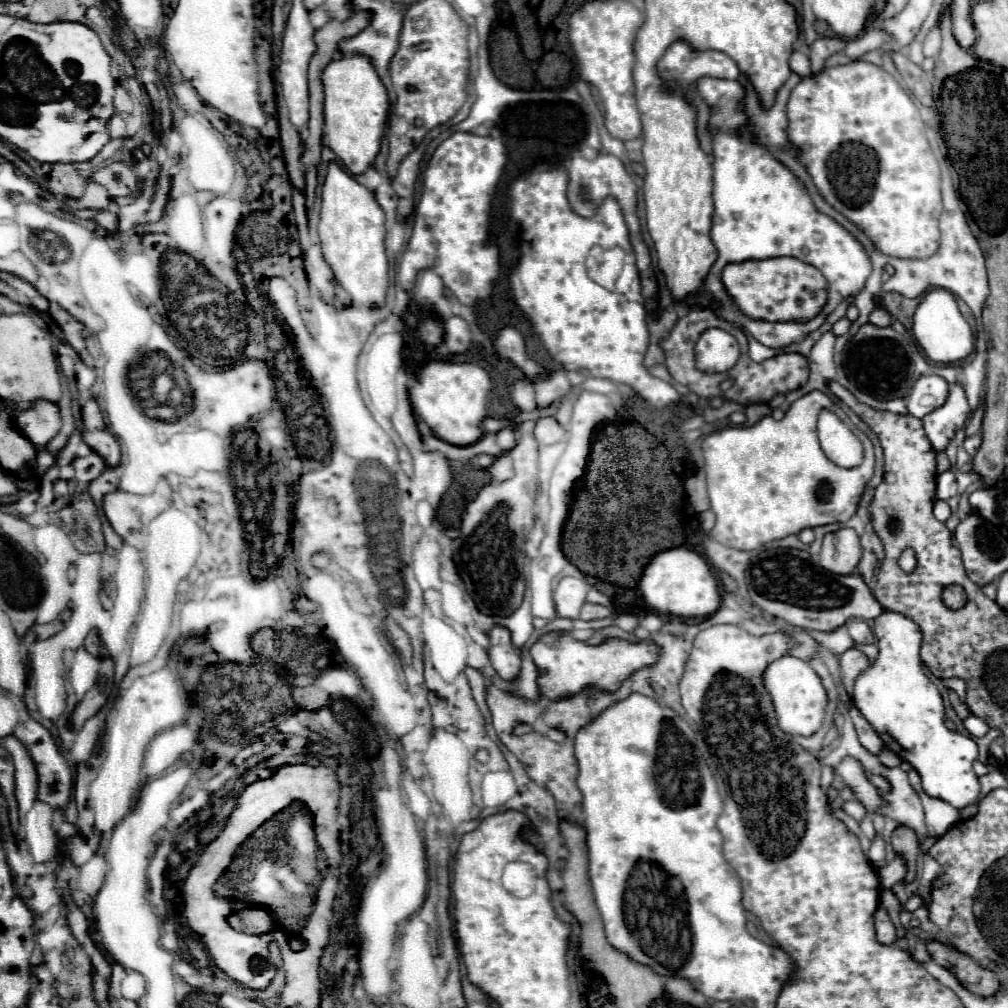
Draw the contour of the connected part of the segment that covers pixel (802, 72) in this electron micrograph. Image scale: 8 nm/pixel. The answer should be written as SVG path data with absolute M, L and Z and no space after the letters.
M795 51L795 53L791 55L789 67L791 67L791 71L793 71L793 73L797 73L799 77L809 77L809 75L811 75L809 57L807 57L807 55L803 55L803 53L799 53L799 51Z

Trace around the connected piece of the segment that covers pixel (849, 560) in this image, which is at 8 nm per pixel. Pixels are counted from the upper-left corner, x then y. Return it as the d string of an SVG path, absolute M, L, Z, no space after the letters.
M839 529L827 533L821 545L819 565L835 575L851 575L861 559L859 537L853 529Z

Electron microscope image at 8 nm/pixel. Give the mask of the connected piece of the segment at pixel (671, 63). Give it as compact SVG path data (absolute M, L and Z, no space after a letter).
M675 41L665 55L657 61L657 73L665 87L671 91L675 87L689 87L699 77L721 77L737 79L739 67L735 61L721 51L697 51L687 41Z

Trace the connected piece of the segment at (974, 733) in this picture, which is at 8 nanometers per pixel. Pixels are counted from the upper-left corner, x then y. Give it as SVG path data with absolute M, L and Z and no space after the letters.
M969 715L963 723L965 723L965 729L969 731L971 737L983 737L983 735L989 731L987 723L983 723L983 719L979 719L979 717L975 717L975 715Z

